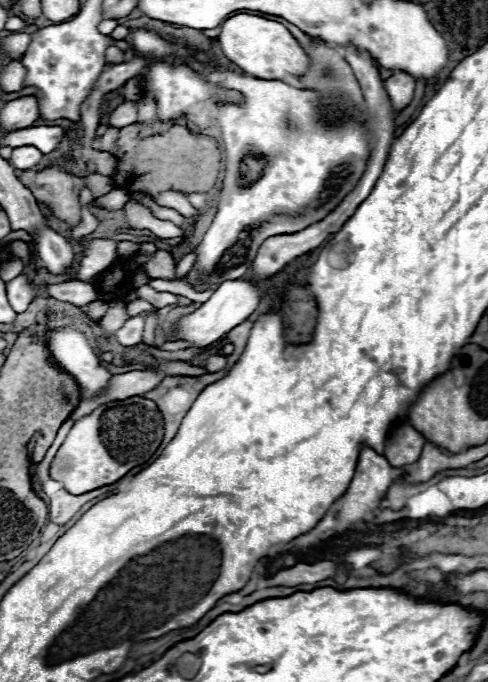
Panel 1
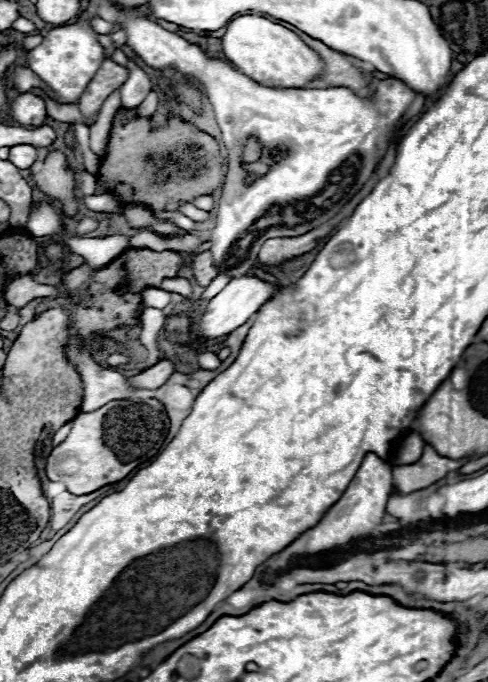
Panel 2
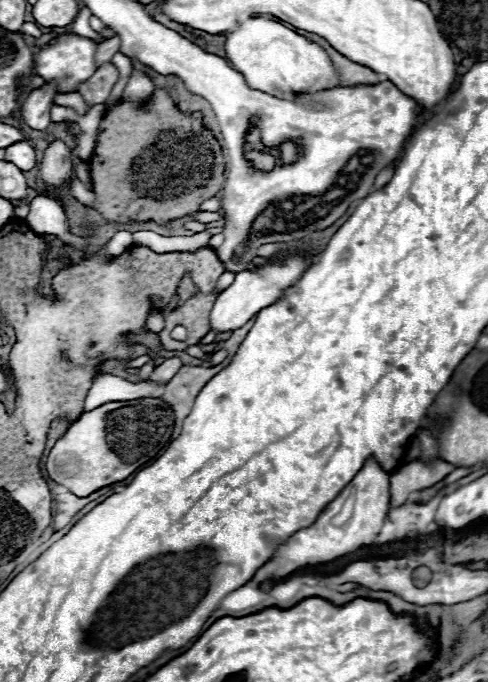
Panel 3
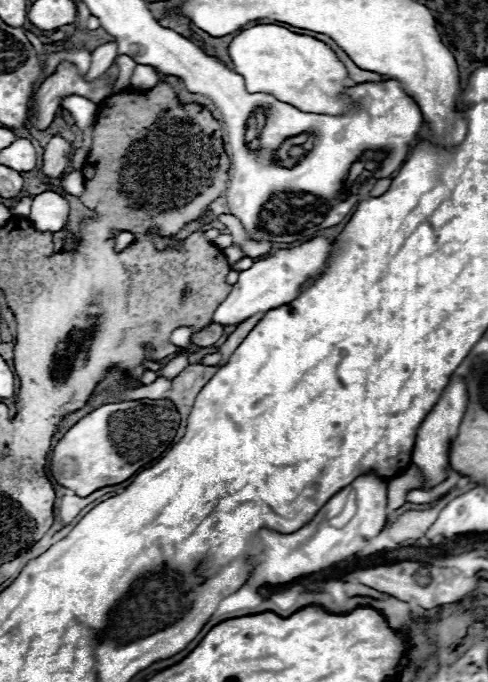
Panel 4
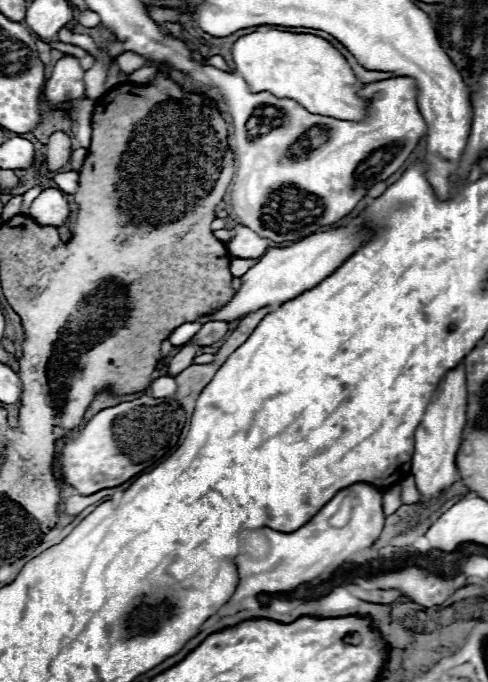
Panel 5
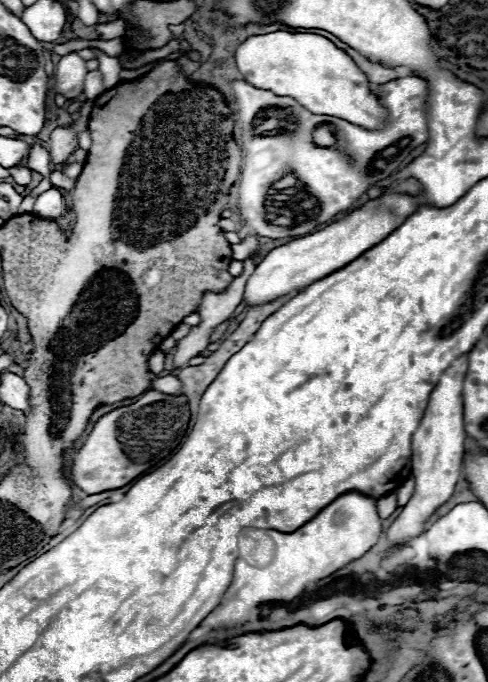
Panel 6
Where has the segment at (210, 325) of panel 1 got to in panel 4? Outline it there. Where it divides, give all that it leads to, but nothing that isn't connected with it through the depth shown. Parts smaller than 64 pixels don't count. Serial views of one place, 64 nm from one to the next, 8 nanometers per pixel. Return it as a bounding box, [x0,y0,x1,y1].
[212,236,332,326]

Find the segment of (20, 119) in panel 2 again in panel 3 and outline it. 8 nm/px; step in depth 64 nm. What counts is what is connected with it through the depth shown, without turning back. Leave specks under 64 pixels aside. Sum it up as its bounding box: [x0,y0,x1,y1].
[20,84,56,130]

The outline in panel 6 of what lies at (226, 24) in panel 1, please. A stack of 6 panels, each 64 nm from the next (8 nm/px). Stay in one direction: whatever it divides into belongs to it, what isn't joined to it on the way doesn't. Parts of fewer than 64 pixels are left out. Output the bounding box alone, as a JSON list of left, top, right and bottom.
[234,30,386,130]

